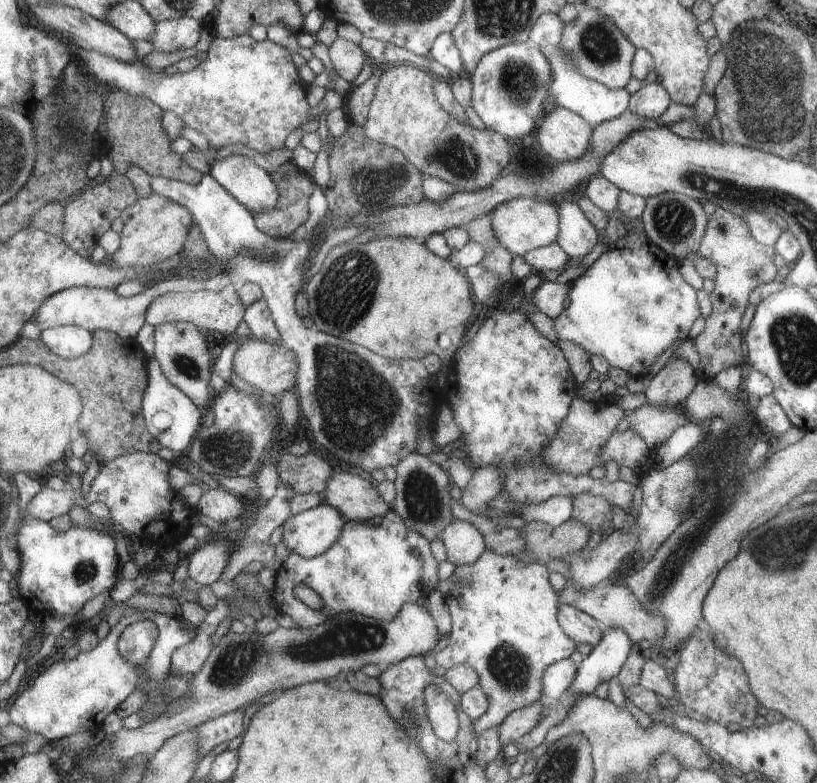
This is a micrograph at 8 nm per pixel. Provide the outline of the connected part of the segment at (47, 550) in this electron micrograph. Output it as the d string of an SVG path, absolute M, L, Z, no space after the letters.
M26 517L25 525L19 528L16 538L21 556L21 569L17 575L20 598L32 605L44 617L52 612L75 616L85 602L109 594L116 584L116 566L120 566L116 554L116 542L110 534L104 534L104 531L73 525L69 530L59 532L48 521L38 517Z

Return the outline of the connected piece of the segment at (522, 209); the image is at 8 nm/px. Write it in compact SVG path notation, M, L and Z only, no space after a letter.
M517 197L496 206L490 213L494 234L511 254L524 257L536 248L548 246L559 238L559 208L552 201Z

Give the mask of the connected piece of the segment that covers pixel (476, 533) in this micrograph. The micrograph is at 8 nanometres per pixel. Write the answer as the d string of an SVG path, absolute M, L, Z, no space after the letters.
M454 519L441 534L447 560L454 566L471 565L485 551L485 537L473 524Z

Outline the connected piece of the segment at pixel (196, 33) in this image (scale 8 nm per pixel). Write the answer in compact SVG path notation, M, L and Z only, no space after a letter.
M186 16L155 22L149 41L159 52L176 52L192 48L200 40L200 22Z

